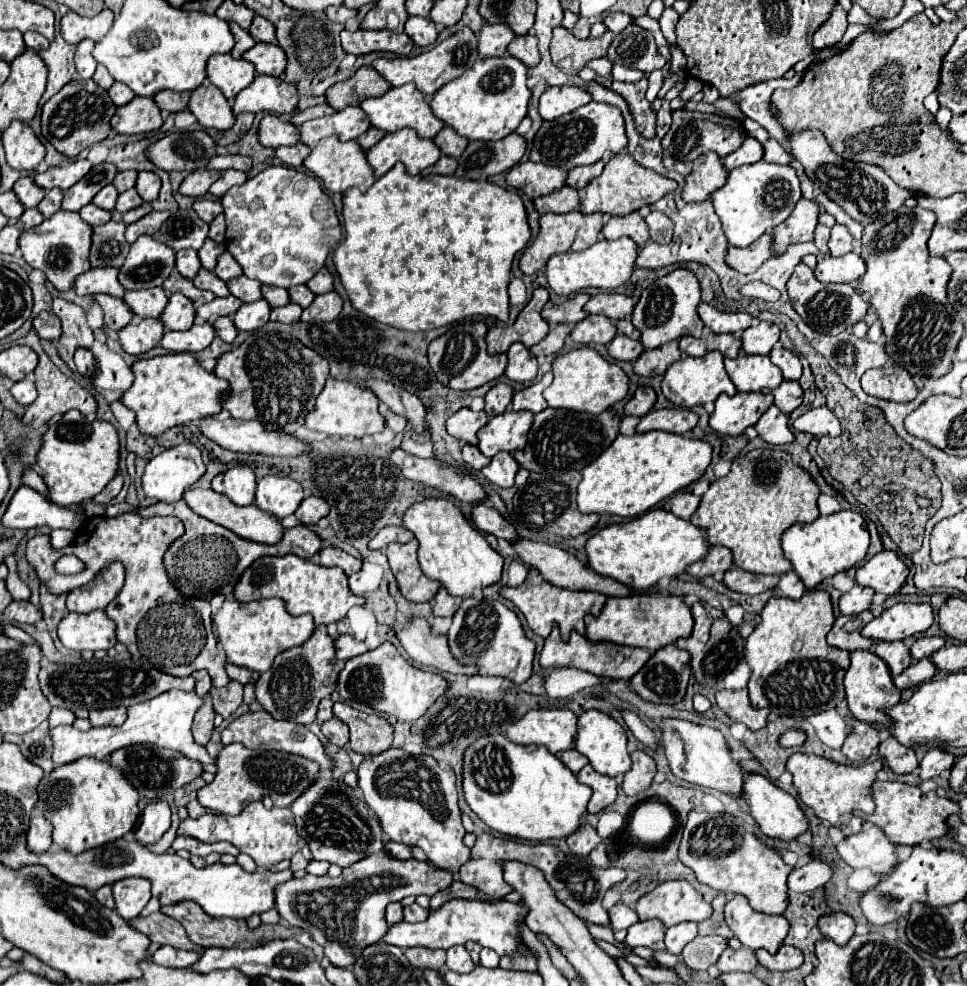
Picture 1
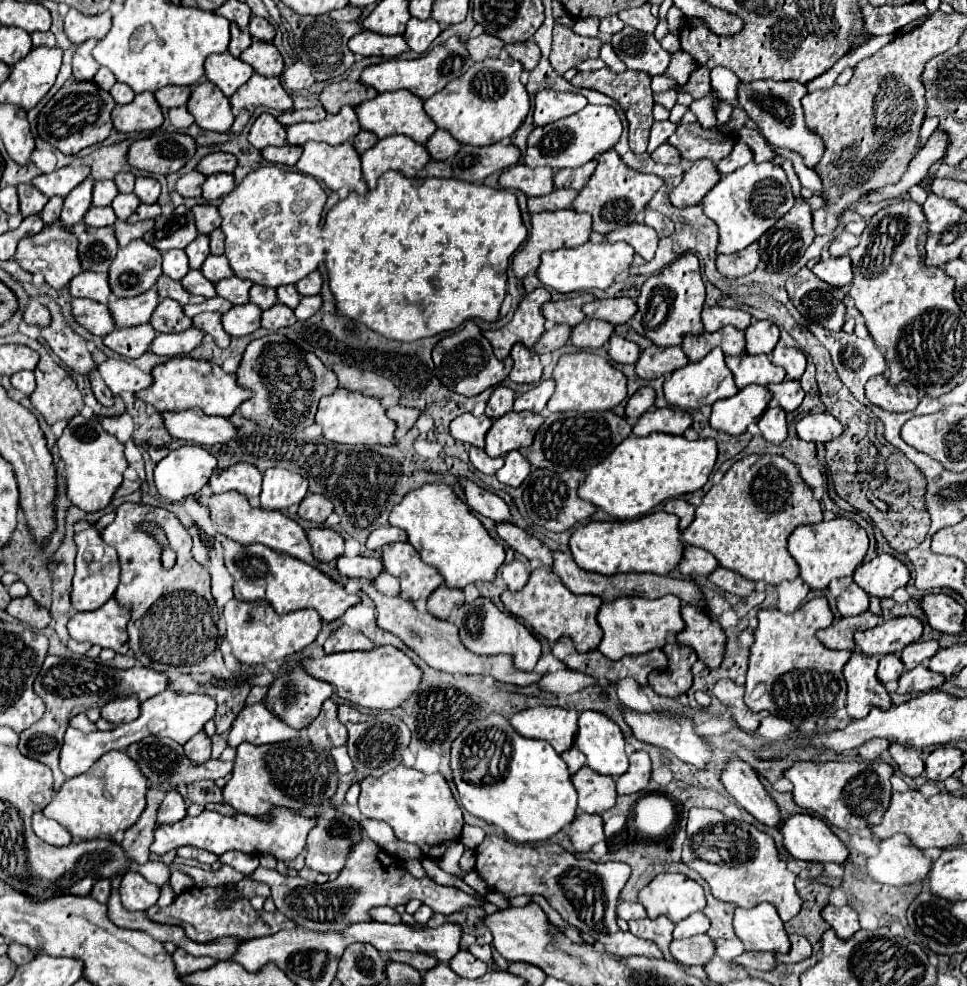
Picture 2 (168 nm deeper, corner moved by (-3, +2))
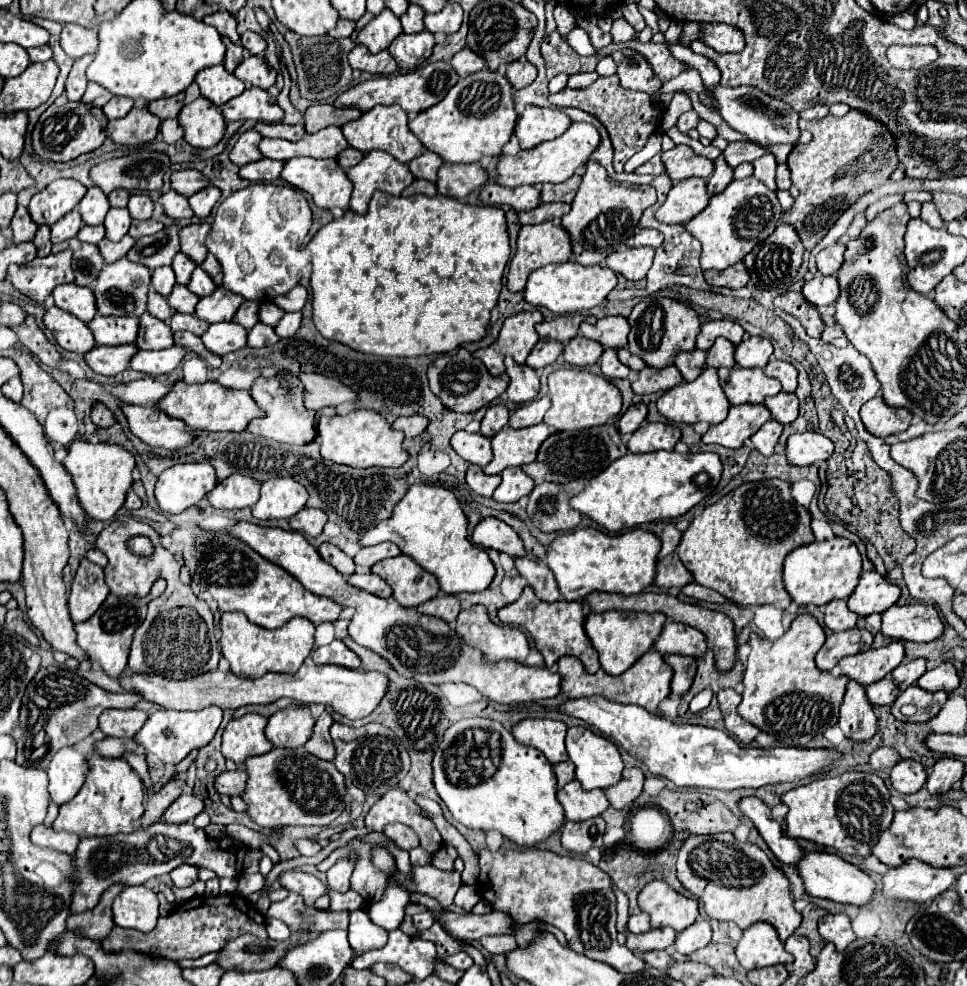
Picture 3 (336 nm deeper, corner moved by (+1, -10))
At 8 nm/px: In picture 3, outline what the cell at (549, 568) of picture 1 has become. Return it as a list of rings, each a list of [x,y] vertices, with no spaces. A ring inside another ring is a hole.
[[[593,592],[587,596],[587,604],[591,606],[591,612],[605,612],[605,610],[635,610],[635,612],[661,612],[673,622],[681,622],[687,626],[697,628],[699,632],[705,634],[707,646],[715,654],[715,668],[719,672],[729,672],[735,666],[735,650],[737,650],[737,632],[735,624],[729,616],[721,612],[713,612],[695,604],[685,604],[677,600],[675,596],[669,594],[655,594],[655,592],[641,592],[641,594],[631,594],[631,596],[621,596],[621,594],[607,594],[607,592]]]

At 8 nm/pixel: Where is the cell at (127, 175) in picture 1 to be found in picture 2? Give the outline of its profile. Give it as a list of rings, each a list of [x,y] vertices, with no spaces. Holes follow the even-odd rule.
[[[119,172],[115,176],[115,184],[119,188],[119,192],[133,192],[133,184],[135,184],[135,176],[131,172]]]

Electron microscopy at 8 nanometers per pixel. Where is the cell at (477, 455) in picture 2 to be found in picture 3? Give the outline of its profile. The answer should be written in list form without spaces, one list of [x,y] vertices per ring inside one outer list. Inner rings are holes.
[[[471,464],[469,470],[467,470],[467,484],[479,496],[491,498],[493,492],[495,492],[495,488],[501,484],[501,476],[487,476],[481,466],[473,466]]]

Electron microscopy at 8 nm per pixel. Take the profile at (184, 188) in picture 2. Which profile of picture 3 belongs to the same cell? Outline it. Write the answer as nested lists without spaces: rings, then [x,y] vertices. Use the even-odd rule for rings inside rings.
[[[173,190],[161,194],[157,202],[163,206],[165,216],[169,216],[173,220],[177,220],[177,218],[193,218],[193,210],[189,208],[187,198],[181,196],[181,194],[175,194]]]

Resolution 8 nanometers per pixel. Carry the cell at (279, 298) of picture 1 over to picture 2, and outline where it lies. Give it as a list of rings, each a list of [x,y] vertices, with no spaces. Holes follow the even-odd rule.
[[[253,286],[251,288],[251,302],[257,304],[261,310],[267,310],[271,306],[277,304],[277,296],[275,296],[275,288],[267,288],[267,286]]]

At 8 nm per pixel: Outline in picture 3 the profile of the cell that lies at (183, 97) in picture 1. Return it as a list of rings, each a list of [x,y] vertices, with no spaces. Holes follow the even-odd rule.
[[[185,92],[177,94],[177,96],[171,96],[171,98],[159,98],[159,100],[153,100],[149,102],[147,110],[151,114],[155,114],[157,118],[161,120],[167,120],[167,118],[177,118],[177,114],[181,112],[185,104]]]

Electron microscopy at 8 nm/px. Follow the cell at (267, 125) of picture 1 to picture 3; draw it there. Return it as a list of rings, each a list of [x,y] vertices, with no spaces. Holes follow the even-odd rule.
[[[247,130],[239,136],[239,140],[235,142],[233,150],[229,152],[229,160],[237,166],[245,166],[249,162],[257,162],[263,158],[263,154],[259,152],[259,142],[261,142],[261,134],[257,134],[255,130]]]

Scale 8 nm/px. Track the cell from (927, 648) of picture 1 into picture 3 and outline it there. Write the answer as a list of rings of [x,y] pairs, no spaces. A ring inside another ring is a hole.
[[[917,658],[917,660],[905,660],[903,664],[899,664],[893,672],[891,678],[893,682],[899,686],[899,690],[907,690],[913,682],[917,682],[917,678],[925,672],[925,660]]]

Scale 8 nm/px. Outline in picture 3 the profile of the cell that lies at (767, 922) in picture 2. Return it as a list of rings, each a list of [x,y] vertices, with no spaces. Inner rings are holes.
[[[757,922],[743,932],[743,938],[735,952],[745,970],[791,962],[791,954],[785,952],[783,942],[777,938],[775,928],[763,922]]]

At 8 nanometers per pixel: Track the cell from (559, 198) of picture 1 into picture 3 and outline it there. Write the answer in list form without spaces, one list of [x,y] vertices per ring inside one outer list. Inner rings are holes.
[[[553,202],[553,204],[539,204],[533,210],[527,212],[519,212],[519,222],[521,224],[541,224],[547,220],[559,222],[563,214],[569,212],[569,204],[563,202]]]

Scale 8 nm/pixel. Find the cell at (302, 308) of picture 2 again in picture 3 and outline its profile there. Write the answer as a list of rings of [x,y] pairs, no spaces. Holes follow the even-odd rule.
[[[291,312],[291,314],[285,314],[279,320],[279,324],[275,326],[275,332],[281,338],[289,338],[289,336],[293,336],[297,332],[299,324],[301,324],[301,312]]]

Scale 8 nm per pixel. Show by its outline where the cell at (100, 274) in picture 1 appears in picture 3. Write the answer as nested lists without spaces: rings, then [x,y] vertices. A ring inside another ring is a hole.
[[[63,284],[53,290],[53,298],[57,308],[77,316],[83,322],[89,322],[97,314],[95,296],[89,288],[83,288],[77,284]]]

